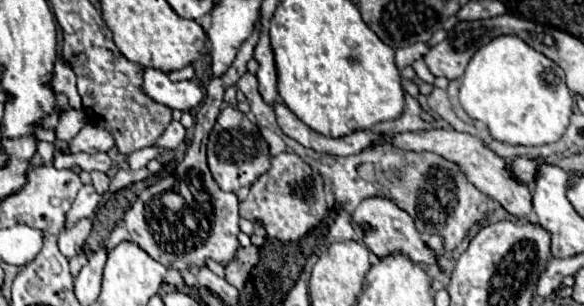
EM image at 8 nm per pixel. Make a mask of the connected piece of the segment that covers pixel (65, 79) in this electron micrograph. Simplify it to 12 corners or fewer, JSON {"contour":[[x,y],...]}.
{"contour":[[55,61],[51,89],[65,93],[73,109],[81,109],[81,97],[75,87],[75,73]]}

